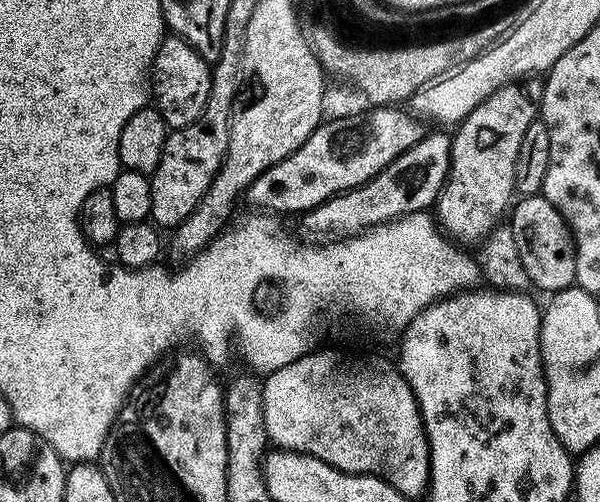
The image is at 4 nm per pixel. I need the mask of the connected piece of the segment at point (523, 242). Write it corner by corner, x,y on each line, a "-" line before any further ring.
536,194
518,199
512,205
511,216
512,212
511,227
515,245
518,246
519,257
527,270
532,287
542,288
545,294
574,287
577,248
573,245
573,233
569,223
561,217
558,208
551,206
551,202
547,202
544,195

